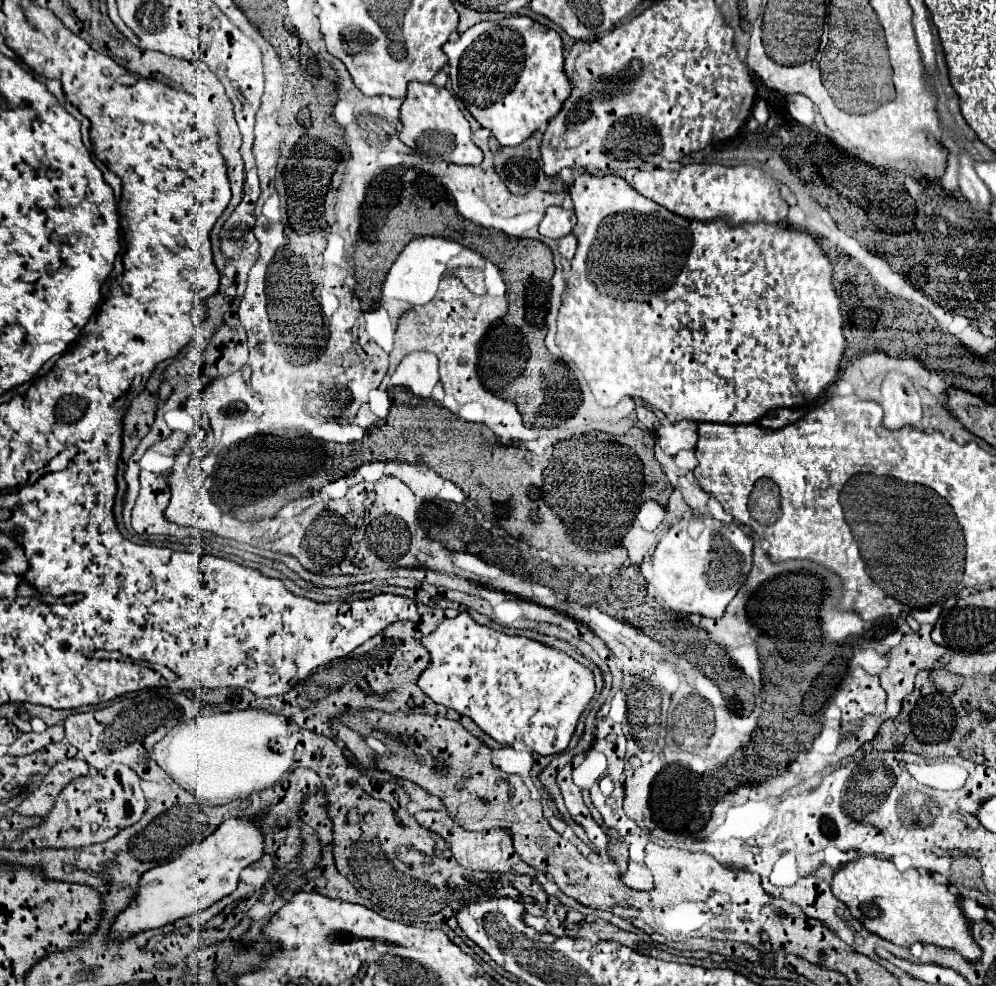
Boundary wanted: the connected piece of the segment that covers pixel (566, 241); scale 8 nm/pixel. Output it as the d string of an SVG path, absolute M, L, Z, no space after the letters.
M572 234L564 236L558 240L558 248L560 248L560 254L566 258L566 260L572 260L574 254L576 254L576 238Z

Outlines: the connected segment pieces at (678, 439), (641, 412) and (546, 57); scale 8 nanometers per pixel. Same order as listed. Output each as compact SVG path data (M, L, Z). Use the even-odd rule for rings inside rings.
M690 420L664 424L658 428L658 444L670 456L674 456L680 450L694 448L696 440L698 440L696 422L690 422Z
M640 406L640 408L636 408L636 414L638 414L638 420L648 428L648 430L656 430L658 426L660 426L660 422L658 422L658 418L654 416L654 412L650 410L650 408L644 408L644 406Z
M508 16L498 22L480 22L468 28L458 42L446 42L452 90L462 100L466 110L492 134L502 146L518 146L528 140L538 128L546 126L570 96L570 78L564 70L562 36L534 22L528 16Z

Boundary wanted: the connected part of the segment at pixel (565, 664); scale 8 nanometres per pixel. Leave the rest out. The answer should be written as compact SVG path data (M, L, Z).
M460 612L456 618L440 622L436 632L422 638L422 644L430 650L432 656L430 672L422 672L418 680L418 686L424 694L428 694L436 704L470 716L496 742L508 746L522 742L536 750L540 756L552 756L568 748L576 724L596 692L594 674L588 666L580 664L558 648L540 644L538 640L506 636L492 628L488 630L488 626L474 622L468 612Z

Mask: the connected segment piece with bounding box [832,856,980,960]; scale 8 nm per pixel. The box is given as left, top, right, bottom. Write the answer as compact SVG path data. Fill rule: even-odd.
M860 856L834 872L832 894L842 900L852 916L862 920L870 932L894 944L910 946L922 940L940 948L954 948L968 960L980 958L980 948L970 936L968 920L958 906L956 892L946 884L936 884L930 874L922 874L916 868L900 872L888 858Z

